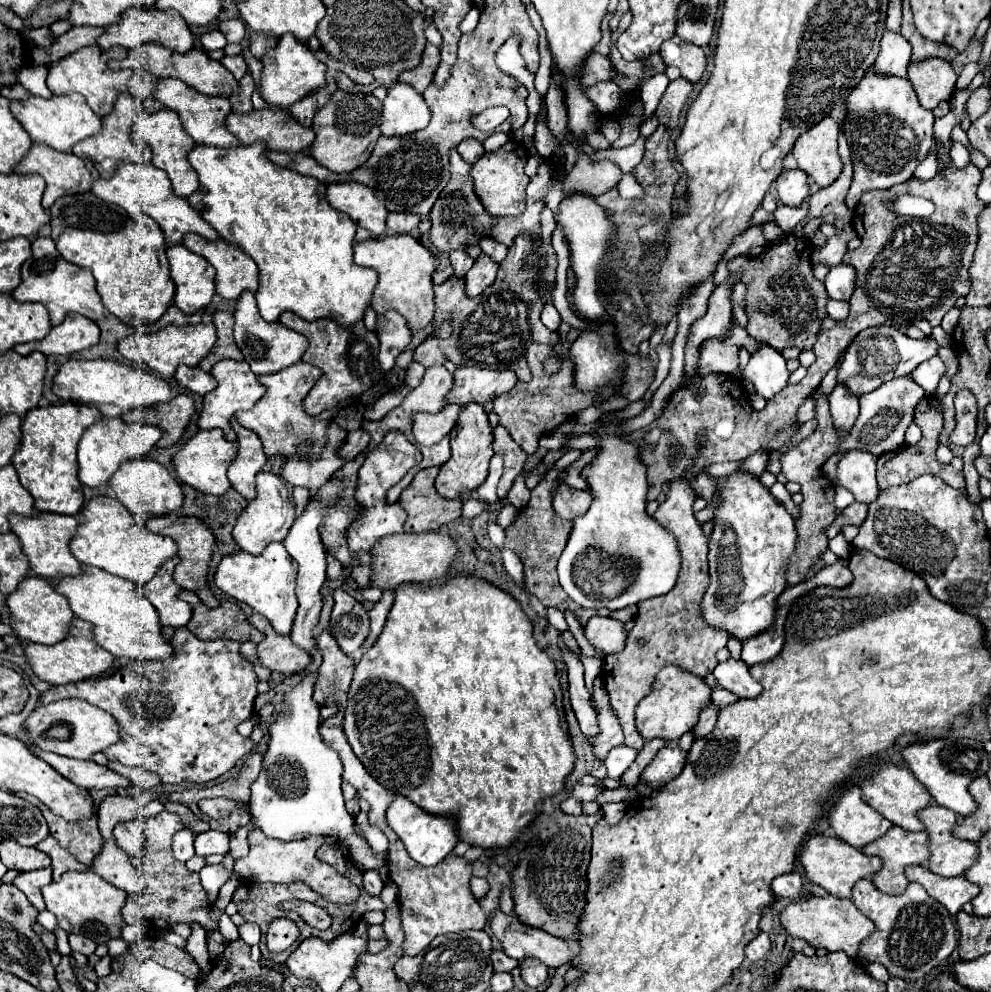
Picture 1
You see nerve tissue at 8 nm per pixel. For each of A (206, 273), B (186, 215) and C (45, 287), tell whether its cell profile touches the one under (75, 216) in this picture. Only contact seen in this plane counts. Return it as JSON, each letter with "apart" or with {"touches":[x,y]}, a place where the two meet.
{"A":{"touches":[170,274]},"B":{"touches":[131,215]},"C":{"touches":[81,267]}}

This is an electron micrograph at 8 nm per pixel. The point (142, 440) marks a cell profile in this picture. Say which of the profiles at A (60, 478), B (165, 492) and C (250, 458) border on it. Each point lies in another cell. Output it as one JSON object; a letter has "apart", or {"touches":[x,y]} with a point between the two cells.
{"A":{"touches":[76,449]},"B":{"touches":[123,463]},"C":"apart"}

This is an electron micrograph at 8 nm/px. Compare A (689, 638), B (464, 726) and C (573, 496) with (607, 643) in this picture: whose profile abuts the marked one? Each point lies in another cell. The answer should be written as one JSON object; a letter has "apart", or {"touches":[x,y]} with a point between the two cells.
{"A":{"touches":[621,649]},"B":"apart","C":"apart"}

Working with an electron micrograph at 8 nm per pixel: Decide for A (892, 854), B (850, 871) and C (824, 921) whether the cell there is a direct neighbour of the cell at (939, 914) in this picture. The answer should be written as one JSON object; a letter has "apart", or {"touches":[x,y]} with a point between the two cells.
{"A":{"touches":[887,893]},"B":{"touches":[855,883]},"C":{"touches":[867,918]}}

